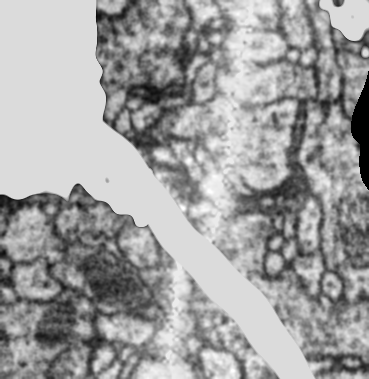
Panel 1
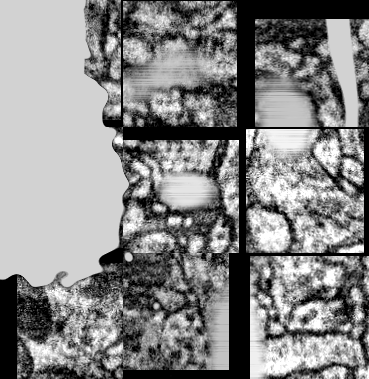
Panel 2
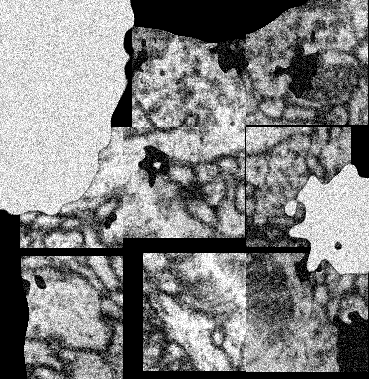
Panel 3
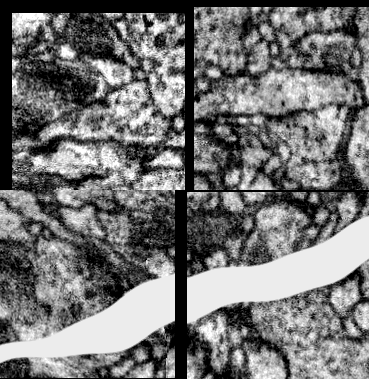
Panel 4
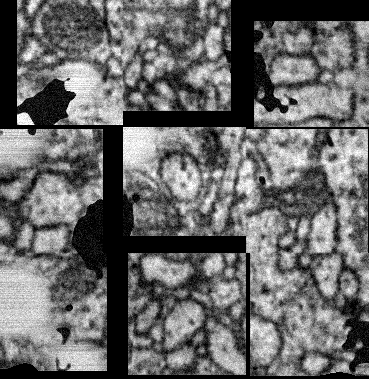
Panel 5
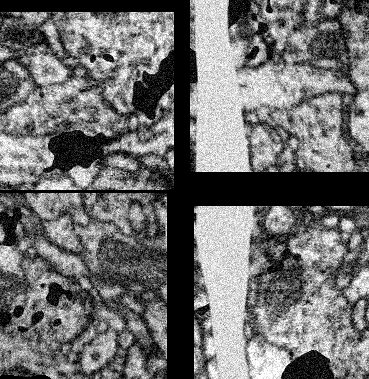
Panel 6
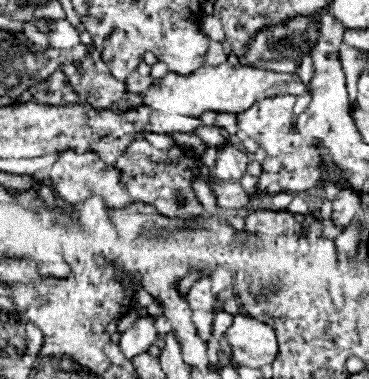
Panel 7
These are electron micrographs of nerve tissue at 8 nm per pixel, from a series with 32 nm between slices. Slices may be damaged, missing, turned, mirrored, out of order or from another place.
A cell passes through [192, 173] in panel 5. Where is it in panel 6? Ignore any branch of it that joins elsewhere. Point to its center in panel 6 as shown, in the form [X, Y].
[136, 216]

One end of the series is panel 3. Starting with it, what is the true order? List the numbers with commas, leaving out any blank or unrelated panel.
3, 7, 6, 4, 2, 1, 5

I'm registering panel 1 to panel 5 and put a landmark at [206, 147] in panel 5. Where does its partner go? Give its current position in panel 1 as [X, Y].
[186, 193]

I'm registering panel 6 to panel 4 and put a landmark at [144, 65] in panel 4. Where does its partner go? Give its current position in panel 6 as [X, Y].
[84, 60]

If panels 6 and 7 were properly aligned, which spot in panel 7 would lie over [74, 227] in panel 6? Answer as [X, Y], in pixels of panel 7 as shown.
[102, 210]

